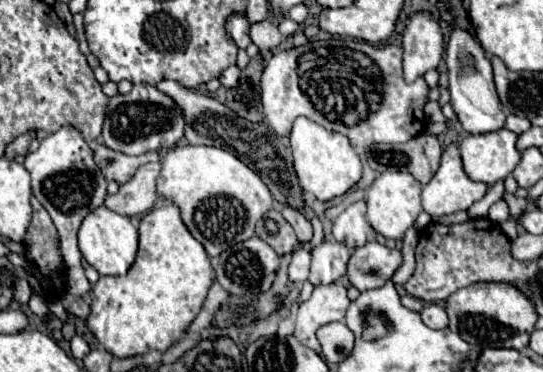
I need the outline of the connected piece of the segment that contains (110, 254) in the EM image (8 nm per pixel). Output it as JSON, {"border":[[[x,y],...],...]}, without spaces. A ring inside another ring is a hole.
{"border":[[[99,206],[97,210],[89,212],[79,228],[79,248],[85,260],[101,274],[111,274],[111,276],[121,276],[125,274],[131,264],[135,262],[137,256],[137,246],[139,246],[139,234],[137,228],[131,224],[127,216],[121,216],[117,212],[111,212],[105,206]]]}

